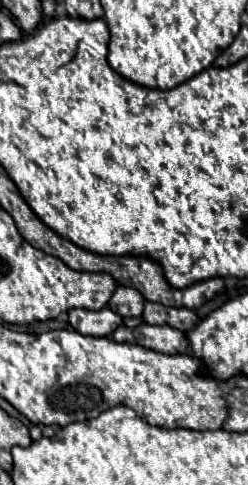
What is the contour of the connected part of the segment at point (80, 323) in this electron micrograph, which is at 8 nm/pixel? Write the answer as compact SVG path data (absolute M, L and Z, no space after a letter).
M103 307L99 311L89 309L71 309L69 311L69 323L75 331L81 335L93 335L93 337L111 337L113 331L123 323L121 315L111 311L109 307Z

